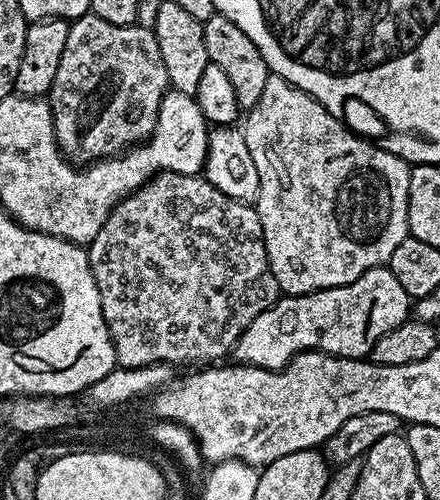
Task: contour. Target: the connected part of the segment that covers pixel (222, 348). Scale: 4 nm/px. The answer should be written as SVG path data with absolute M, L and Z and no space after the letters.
M159 171L138 191L133 191L126 199L121 199L114 206L108 221L96 233L96 237L89 243L90 264L92 277L96 277L96 289L100 289L100 305L104 313L104 321L108 325L108 333L114 342L114 357L118 367L147 367L153 363L200 363L196 365L210 365L215 361L222 361L234 350L236 341L260 317L260 313L268 310L280 298L278 282L270 268L268 253L264 245L264 233L260 225L257 210L249 203L241 203L228 197L216 189L202 175L181 175L175 171Z

